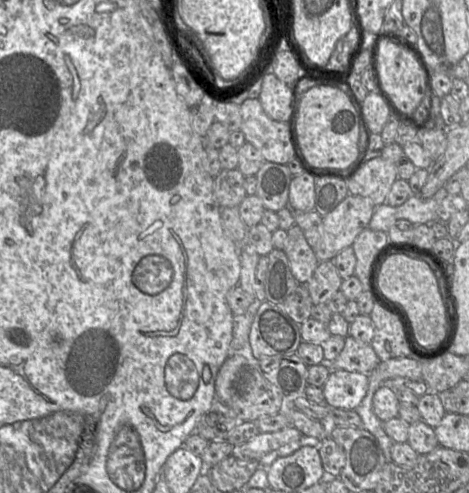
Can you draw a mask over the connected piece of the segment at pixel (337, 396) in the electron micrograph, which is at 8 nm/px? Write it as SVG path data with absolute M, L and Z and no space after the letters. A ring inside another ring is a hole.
M331 370L322 387L325 404L354 410L368 390L368 375L347 370Z

